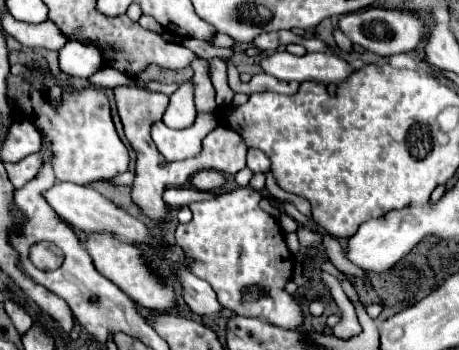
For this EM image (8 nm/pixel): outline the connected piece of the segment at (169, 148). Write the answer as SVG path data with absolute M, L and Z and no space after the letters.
M198 113L196 121L186 129L170 129L164 121L156 121L152 125L152 139L168 161L184 161L202 151L202 139L216 125L218 119L212 113Z

